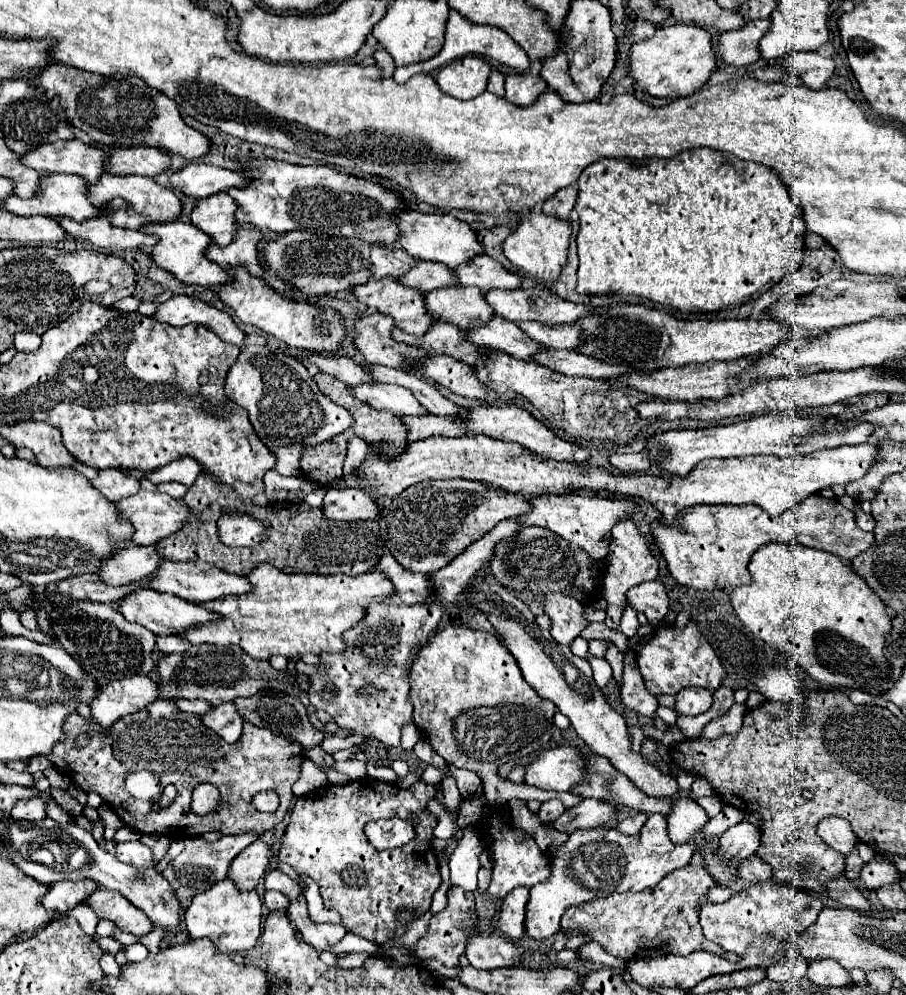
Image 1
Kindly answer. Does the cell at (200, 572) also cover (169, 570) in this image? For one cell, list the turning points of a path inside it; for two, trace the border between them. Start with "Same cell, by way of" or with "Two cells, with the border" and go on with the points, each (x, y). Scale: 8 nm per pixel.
Same cell, by way of (200, 577)

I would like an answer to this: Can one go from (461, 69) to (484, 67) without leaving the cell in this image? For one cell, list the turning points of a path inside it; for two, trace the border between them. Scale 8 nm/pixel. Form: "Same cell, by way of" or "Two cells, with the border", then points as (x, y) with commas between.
Same cell, by way of (479, 76)

